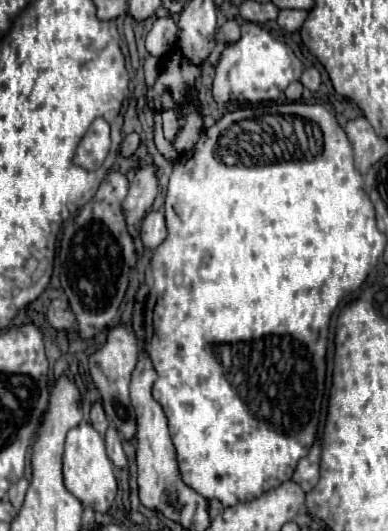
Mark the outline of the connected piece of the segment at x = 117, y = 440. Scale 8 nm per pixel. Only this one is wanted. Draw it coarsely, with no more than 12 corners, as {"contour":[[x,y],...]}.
{"contour":[[113,425],[105,433],[107,455],[113,465],[123,469],[127,457],[121,437]]}

